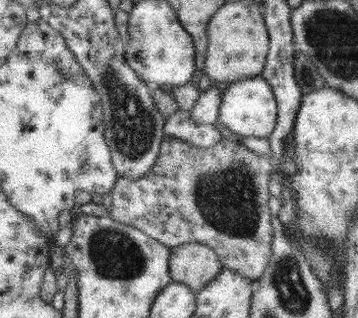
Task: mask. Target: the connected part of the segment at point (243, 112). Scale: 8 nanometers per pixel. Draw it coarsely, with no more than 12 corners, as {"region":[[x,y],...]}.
{"region":[[261,76],[230,83],[219,122],[268,139],[279,107]]}

